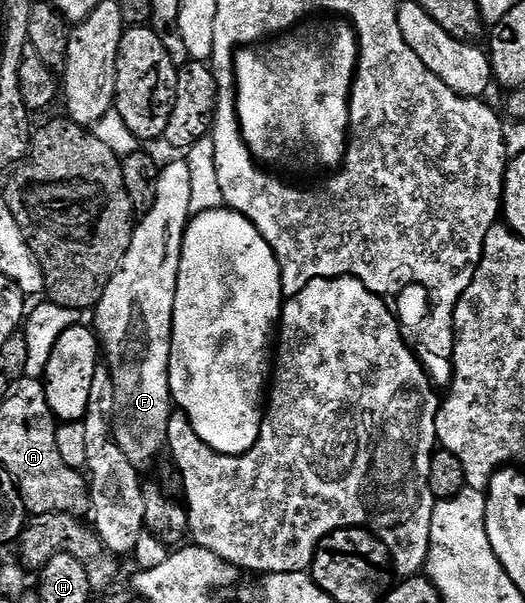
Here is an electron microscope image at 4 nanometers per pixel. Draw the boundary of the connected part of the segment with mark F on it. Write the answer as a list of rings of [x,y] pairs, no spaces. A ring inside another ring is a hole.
[[[186,160],[171,161],[162,166],[159,171],[159,178],[156,181],[156,201],[152,210],[138,218],[135,234],[129,243],[129,251],[125,251],[125,259],[121,259],[119,269],[109,279],[105,291],[101,295],[98,305],[93,310],[95,322],[93,328],[98,336],[102,356],[106,361],[106,369],[113,375],[113,387],[115,388],[115,407],[113,410],[113,436],[115,441],[129,455],[129,459],[136,463],[147,461],[154,455],[155,449],[164,448],[167,445],[167,428],[169,419],[173,412],[171,399],[171,388],[169,387],[169,355],[171,354],[171,328],[173,327],[173,303],[177,299],[177,279],[179,278],[179,264],[181,263],[181,251],[183,250],[183,236],[187,230],[187,223],[193,216],[191,208],[191,192],[193,191],[193,175],[190,174],[190,167]]]

